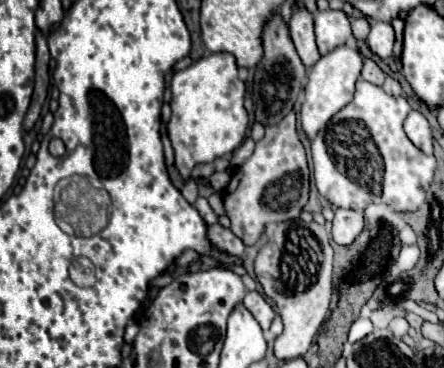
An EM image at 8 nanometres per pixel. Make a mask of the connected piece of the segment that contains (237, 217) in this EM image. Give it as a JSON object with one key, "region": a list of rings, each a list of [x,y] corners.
{"region":[[[295,112],[287,114],[283,122],[265,128],[263,140],[257,142],[255,152],[231,176],[223,194],[225,214],[231,220],[231,232],[253,246],[263,234],[265,226],[297,218],[309,198],[309,166],[301,140],[297,138]]]}

